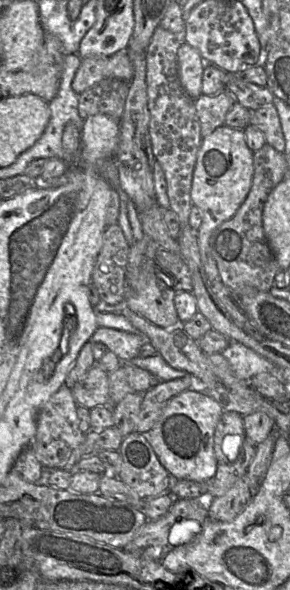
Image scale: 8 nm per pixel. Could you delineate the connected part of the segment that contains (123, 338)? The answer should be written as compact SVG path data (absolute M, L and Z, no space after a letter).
M98 327L90 341L103 343L122 362L130 362L137 357L139 349L144 344L139 335L106 327Z

